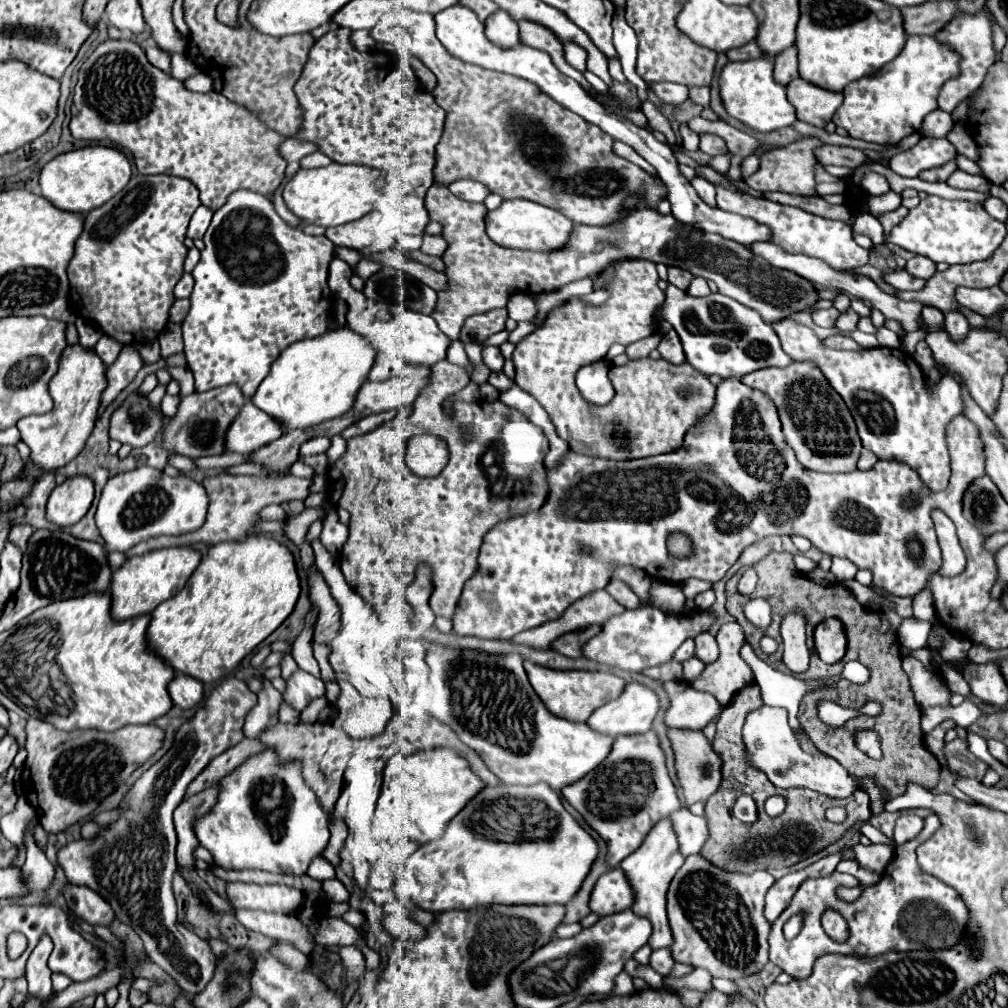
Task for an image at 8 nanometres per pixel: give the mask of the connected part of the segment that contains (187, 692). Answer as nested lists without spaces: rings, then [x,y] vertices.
[[[180,673],[170,681],[168,691],[170,691],[170,697],[172,697],[174,705],[180,707],[180,709],[192,709],[204,697],[202,683],[198,679],[192,679],[192,677],[180,675]]]

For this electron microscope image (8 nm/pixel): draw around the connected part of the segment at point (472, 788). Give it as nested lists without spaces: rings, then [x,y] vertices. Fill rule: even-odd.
[[[432,749],[412,755],[396,753],[384,767],[384,783],[372,819],[378,841],[398,843],[402,837],[424,845],[444,835],[448,821],[484,787],[484,783],[470,771],[452,749]]]

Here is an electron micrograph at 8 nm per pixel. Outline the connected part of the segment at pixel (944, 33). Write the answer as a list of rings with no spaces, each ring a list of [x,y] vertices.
[[[982,7],[980,11],[974,13],[966,13],[966,11],[958,11],[952,21],[948,21],[936,35],[934,39],[940,41],[942,45],[950,47],[952,51],[956,51],[960,55],[960,75],[948,79],[948,83],[944,83],[940,97],[938,97],[938,107],[942,111],[952,113],[954,107],[958,103],[962,103],[964,99],[968,99],[972,95],[972,91],[976,91],[976,87],[980,87],[988,67],[996,61],[996,51],[994,51],[994,41],[992,41],[992,31],[994,31],[994,23],[992,23],[992,15]]]

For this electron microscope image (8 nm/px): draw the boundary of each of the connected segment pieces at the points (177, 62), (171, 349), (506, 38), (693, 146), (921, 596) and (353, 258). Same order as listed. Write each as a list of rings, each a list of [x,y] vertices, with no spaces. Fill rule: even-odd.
[[[169,53],[171,56],[171,75],[180,80],[184,81],[192,77],[193,75],[201,72],[198,67],[189,57],[180,55],[177,53]]]
[[[170,323],[162,331],[158,341],[160,341],[160,347],[162,347],[162,359],[166,359],[168,355],[174,355],[174,353],[180,353],[182,351],[182,325]]]
[[[496,11],[496,15],[490,15],[486,19],[486,37],[500,49],[512,49],[520,45],[520,33],[518,33],[518,23],[506,13],[506,11]]]
[[[686,123],[680,125],[680,135],[682,135],[682,147],[684,147],[686,151],[696,151],[696,149],[698,149],[700,139],[698,139],[698,135],[696,135]]]
[[[924,587],[920,593],[914,595],[912,607],[914,607],[914,617],[924,619],[928,623],[934,621],[934,605],[932,605],[932,591],[930,591],[930,587]]]
[[[336,247],[336,255],[340,257],[340,259],[344,259],[348,265],[356,265],[364,255],[360,253],[360,251],[356,251],[356,249],[346,249],[346,247]]]

